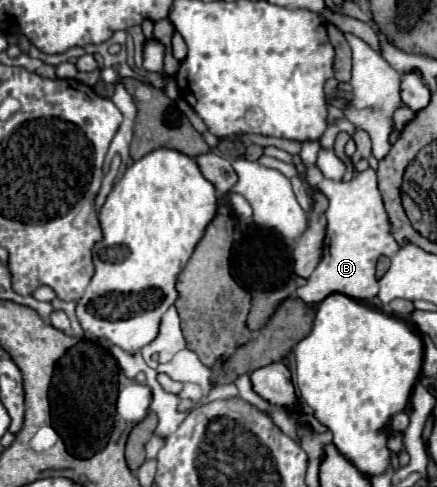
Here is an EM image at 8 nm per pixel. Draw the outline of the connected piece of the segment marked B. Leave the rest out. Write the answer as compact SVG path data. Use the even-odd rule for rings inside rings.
M305 141L299 157L305 165L305 181L329 199L325 255L307 283L297 289L297 297L309 307L317 307L325 297L333 293L343 293L355 301L371 301L373 297L377 297L379 291L375 279L377 259L381 255L393 255L399 249L397 241L389 233L389 217L383 205L381 191L377 187L377 175L373 169L367 169L363 173L355 173L349 183L327 179L317 167L319 149L319 141Z

